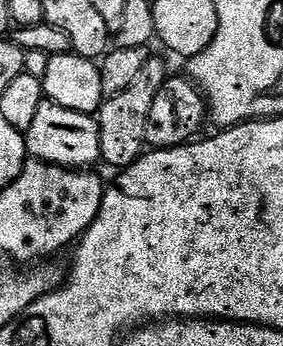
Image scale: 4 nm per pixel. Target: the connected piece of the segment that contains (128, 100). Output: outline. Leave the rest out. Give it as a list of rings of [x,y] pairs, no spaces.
[[[157,55],[150,56],[147,67],[143,67],[139,79],[135,79],[135,83],[127,87],[127,91],[101,102],[96,119],[99,127],[101,161],[104,164],[114,165],[114,170],[120,171],[128,165],[134,165],[146,152],[147,115],[151,115],[151,103],[155,103],[155,95],[159,95],[159,87],[163,87],[166,79],[164,63]]]

